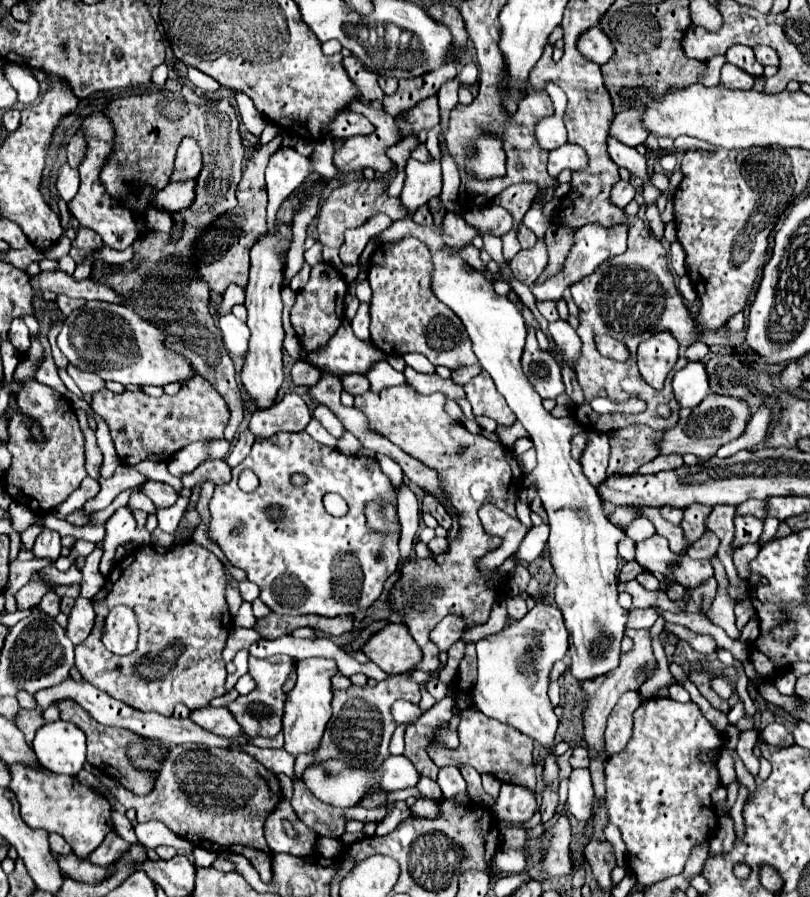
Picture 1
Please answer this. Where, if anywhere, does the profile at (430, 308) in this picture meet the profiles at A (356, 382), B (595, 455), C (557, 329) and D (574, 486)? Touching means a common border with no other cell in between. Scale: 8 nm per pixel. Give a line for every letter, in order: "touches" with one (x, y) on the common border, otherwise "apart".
A: apart
B: apart
C: apart
D: touches (434, 294)

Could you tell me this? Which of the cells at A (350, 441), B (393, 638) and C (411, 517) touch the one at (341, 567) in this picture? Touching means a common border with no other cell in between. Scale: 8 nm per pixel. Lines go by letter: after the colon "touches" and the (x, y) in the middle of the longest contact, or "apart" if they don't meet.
A: touches (344, 452)
B: apart
C: touches (398, 543)

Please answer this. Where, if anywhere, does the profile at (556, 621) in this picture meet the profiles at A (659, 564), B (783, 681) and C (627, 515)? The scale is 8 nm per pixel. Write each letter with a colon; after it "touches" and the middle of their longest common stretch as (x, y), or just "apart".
A: apart
B: apart
C: apart

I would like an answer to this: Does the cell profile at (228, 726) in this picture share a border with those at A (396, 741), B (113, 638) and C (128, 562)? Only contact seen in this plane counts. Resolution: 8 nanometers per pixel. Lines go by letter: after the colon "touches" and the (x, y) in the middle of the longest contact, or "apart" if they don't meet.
A: apart
B: apart
C: touches (199, 707)

